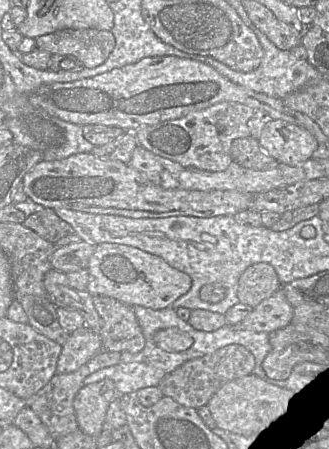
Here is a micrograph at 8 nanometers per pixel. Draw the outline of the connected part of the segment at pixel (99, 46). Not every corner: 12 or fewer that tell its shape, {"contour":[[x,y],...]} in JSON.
{"contour":[[60,30],[35,40],[51,55],[73,55],[86,68],[115,47],[111,31]]}

